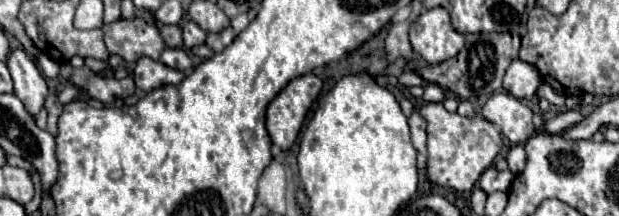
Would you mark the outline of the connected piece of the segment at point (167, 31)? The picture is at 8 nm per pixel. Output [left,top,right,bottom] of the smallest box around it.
[159,26,185,48]

